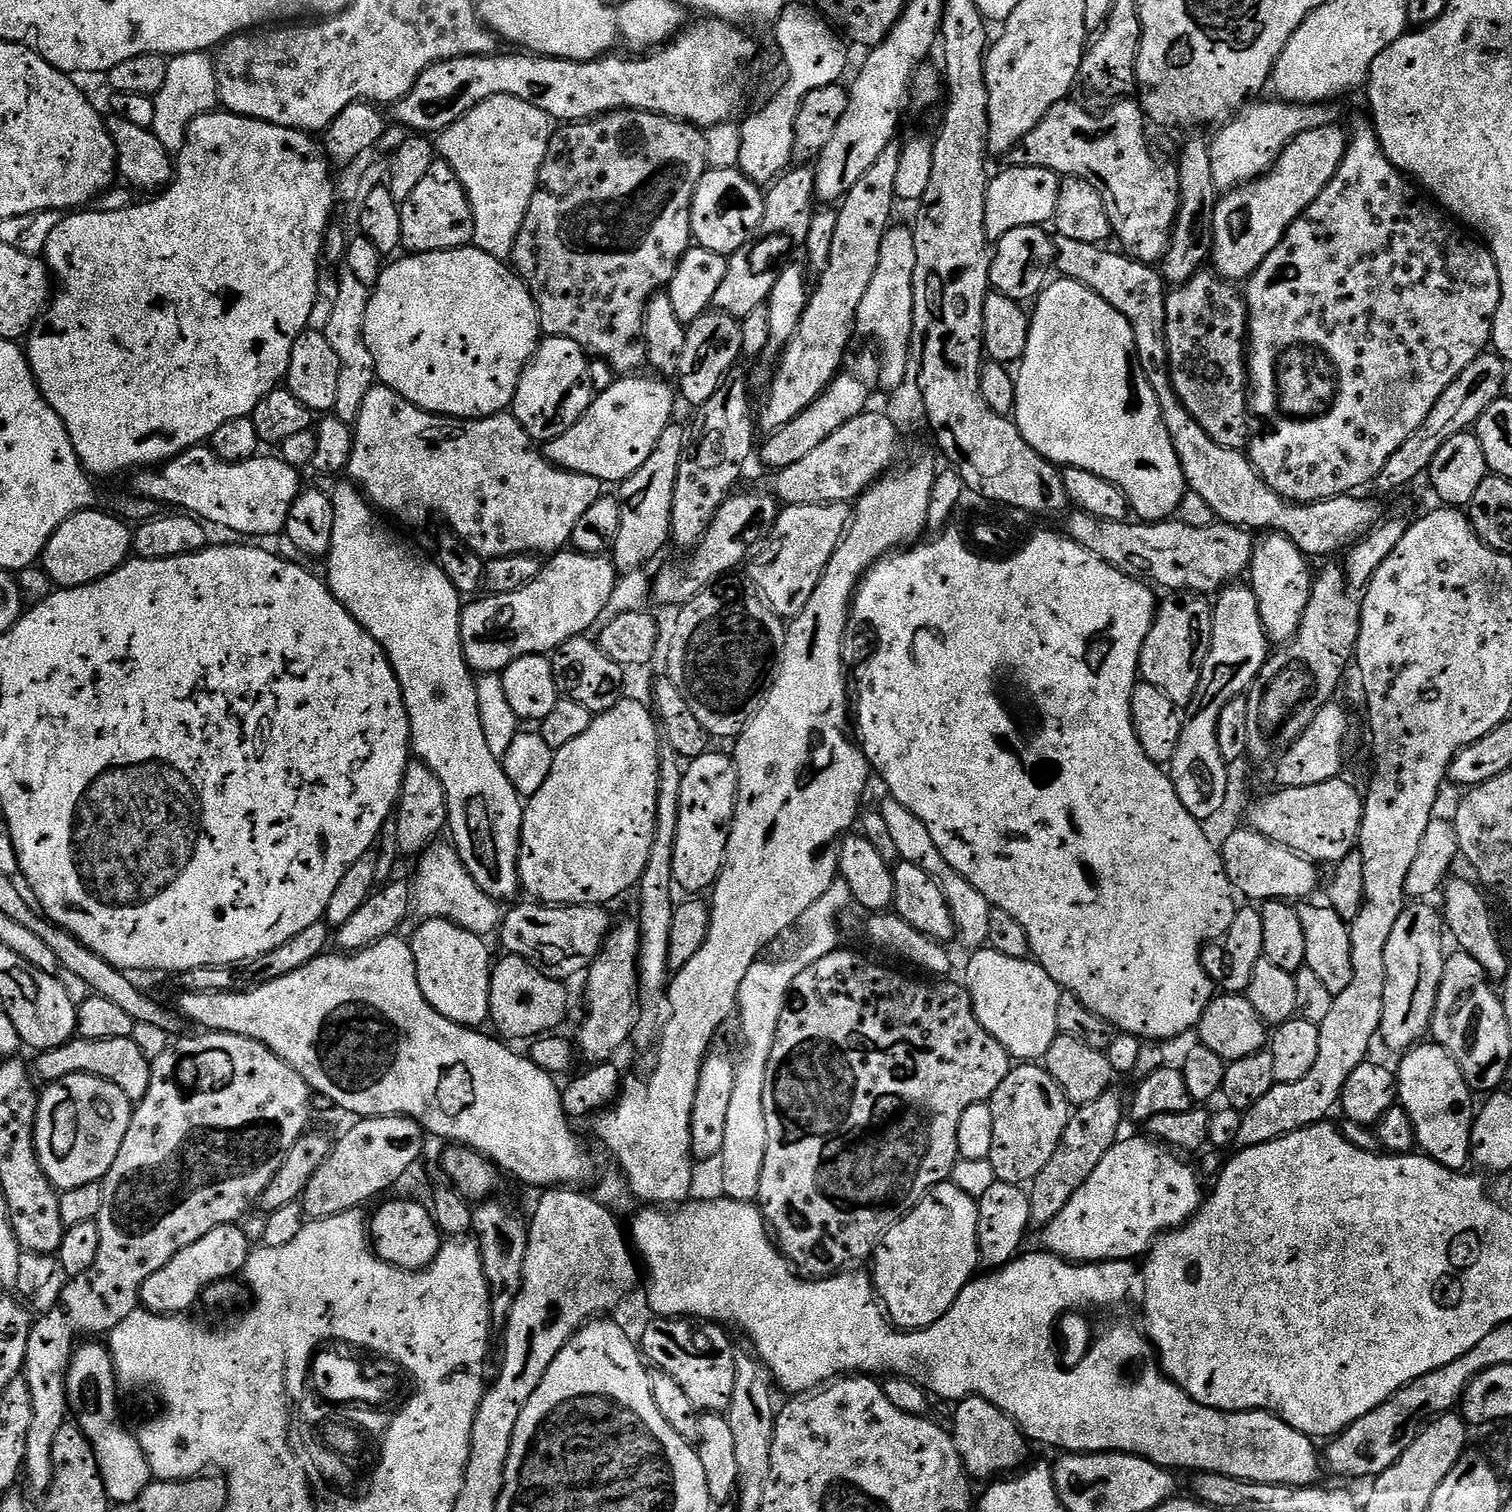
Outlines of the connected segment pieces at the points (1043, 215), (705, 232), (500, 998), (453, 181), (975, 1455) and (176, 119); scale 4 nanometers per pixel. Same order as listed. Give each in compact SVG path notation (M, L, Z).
M1019 166L1005 167L1005 172L1000 172L991 177L986 190L986 234L989 241L1001 240L1010 230L1019 228L1035 228L1044 226L1056 219L1056 207L1058 206L1058 190L1060 189L1061 177L1057 176L1048 168L1022 168Z
M739 167L709 168L698 182L692 199L690 226L693 241L706 250L731 256L760 232L764 197L761 185L749 180Z
M508 954L503 958L505 960L495 961L489 978L490 1020L493 1025L496 1023L495 1031L508 1042L516 1042L512 1040L528 1042L533 1038L555 1033L559 1029L556 1027L568 1016L568 992L564 989L565 985L561 981L552 980L545 972L539 972L534 965L520 956Z
M437 162L426 170L426 178L414 186L414 194L400 204L402 218L401 245L409 253L450 252L454 248L463 248L472 244L474 234L474 214L458 174L449 164Z
M970 1396L967 1400L961 1400L955 1408L956 1425L951 1425L950 1431L964 1463L964 1471L969 1477L976 1479L977 1476L980 1480L985 1479L984 1481L1000 1478L1005 1474L1015 1473L1025 1463L1023 1460L1030 1447L1029 1441L1006 1413L980 1396Z
M184 52L168 60L166 82L154 98L154 126L152 133L170 153L182 150L186 130L194 118L205 116L217 107L216 62L208 52Z

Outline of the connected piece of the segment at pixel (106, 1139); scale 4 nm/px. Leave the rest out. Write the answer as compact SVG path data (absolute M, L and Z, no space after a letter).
M74 1074L51 1081L45 1088L48 1089L40 1092L36 1119L36 1153L46 1178L50 1178L60 1192L103 1181L110 1166L114 1166L114 1158L118 1158L118 1150L122 1150L122 1138L126 1138L126 1130L130 1126L133 1101L128 1100L118 1086L86 1074Z

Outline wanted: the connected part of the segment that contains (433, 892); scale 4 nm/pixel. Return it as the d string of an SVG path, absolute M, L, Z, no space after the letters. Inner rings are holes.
M437 842L415 861L416 884L414 880L414 912L420 915L421 921L446 919L472 931L483 938L490 937L502 923L501 905L466 870L462 858L455 847L448 842ZM445 843L445 844L444 844ZM417 863L417 864L416 864Z

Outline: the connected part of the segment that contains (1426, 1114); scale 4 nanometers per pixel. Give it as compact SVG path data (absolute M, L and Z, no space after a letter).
M1421 1042L1403 1053L1398 1068L1398 1104L1406 1110L1410 1122L1416 1131L1416 1143L1419 1151L1431 1160L1437 1160L1452 1172L1467 1169L1472 1160L1472 1124L1476 1120L1477 1105L1472 1105L1474 1093L1462 1078L1462 1070L1454 1062L1454 1058L1435 1042Z

